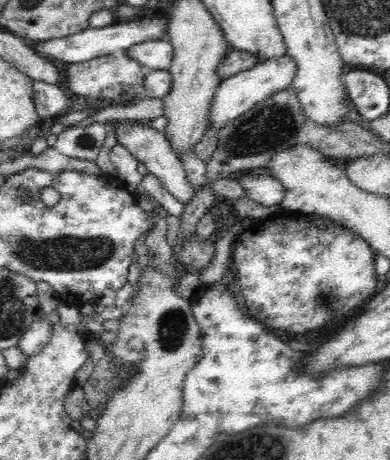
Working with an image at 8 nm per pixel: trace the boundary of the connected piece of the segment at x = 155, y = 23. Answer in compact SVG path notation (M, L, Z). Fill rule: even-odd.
M144 17L143 19L132 18L130 22L105 26L104 28L85 28L82 32L64 36L62 38L50 38L46 42L31 42L32 49L50 61L68 62L76 64L86 62L104 55L122 53L134 44L140 44L142 40L158 40L166 37L167 19L164 17L154 18Z

